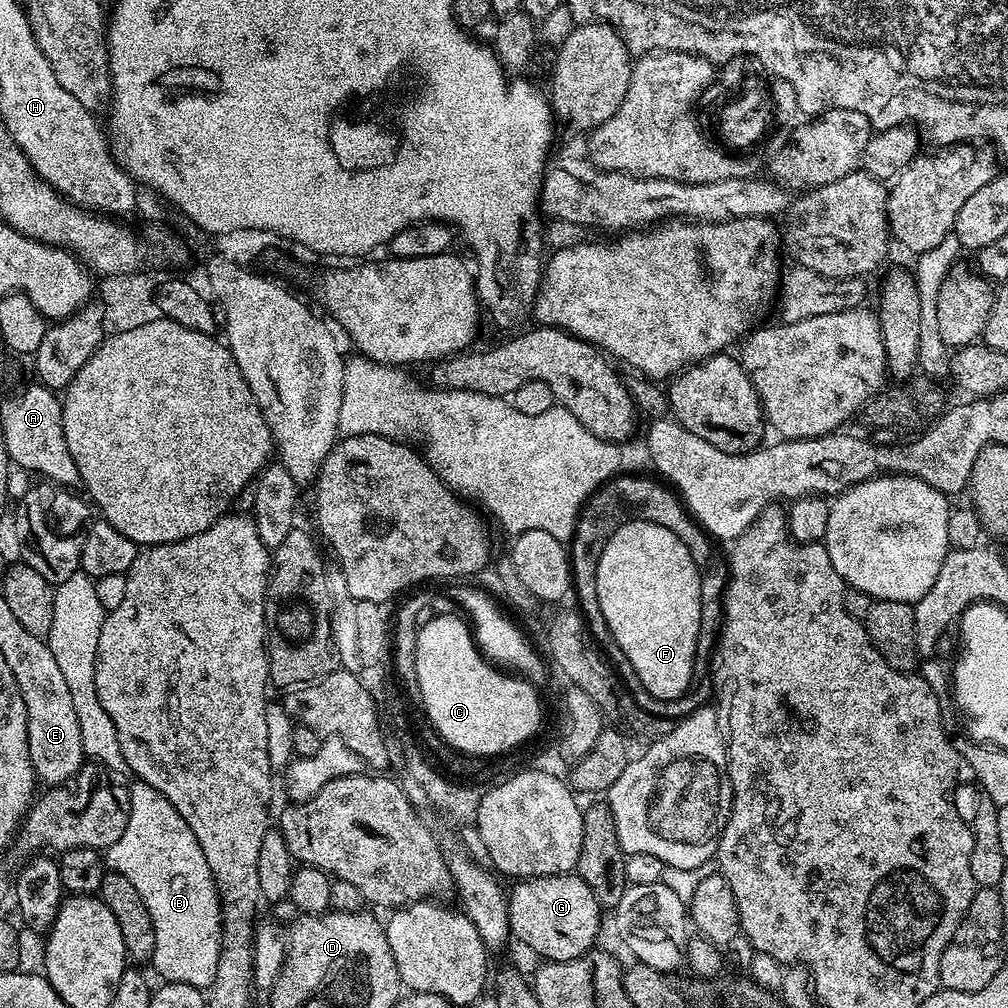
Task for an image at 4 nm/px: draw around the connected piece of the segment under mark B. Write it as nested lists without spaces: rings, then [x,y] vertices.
[[[136,782],[129,787],[128,793],[130,794],[130,822],[126,822],[126,830],[122,830],[122,838],[118,838],[118,842],[114,842],[106,849],[107,867],[125,876],[134,885],[134,890],[138,890],[142,902],[146,902],[146,910],[150,910],[150,922],[154,922],[154,950],[150,964],[151,967],[156,967],[157,974],[161,976],[159,979],[164,982],[185,984],[207,990],[211,988],[214,974],[218,970],[218,958],[222,950],[222,918],[220,917],[220,893],[217,892],[216,883],[210,874],[210,866],[206,866],[206,854],[202,854],[202,846],[198,846],[198,838],[194,838],[194,830],[186,826],[186,818],[182,818],[182,814],[174,810],[172,803],[162,794],[158,794],[158,790],[154,790],[154,786]]]

